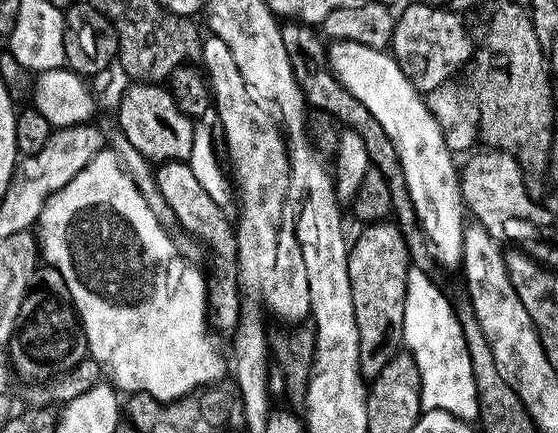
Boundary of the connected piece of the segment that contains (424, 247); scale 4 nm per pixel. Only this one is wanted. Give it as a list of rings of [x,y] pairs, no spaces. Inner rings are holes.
[[[292,18],[281,23],[280,33],[282,46],[286,46],[286,58],[290,58],[290,70],[294,70],[294,78],[302,90],[305,105],[309,109],[330,114],[347,131],[361,135],[362,142],[366,142],[369,161],[383,174],[390,186],[394,220],[400,225],[400,233],[404,236],[411,263],[417,268],[431,269],[430,266],[434,264],[432,250],[424,237],[424,231],[416,222],[416,215],[408,197],[408,187],[400,169],[400,159],[394,150],[394,142],[390,142],[378,118],[374,118],[374,114],[370,114],[370,110],[366,110],[366,106],[362,106],[362,102],[358,102],[358,98],[354,98],[354,94],[350,94],[350,90],[346,90],[346,86],[338,82],[338,78],[332,73],[332,68],[328,64],[328,44],[325,37],[313,25],[301,24],[299,20]]]

